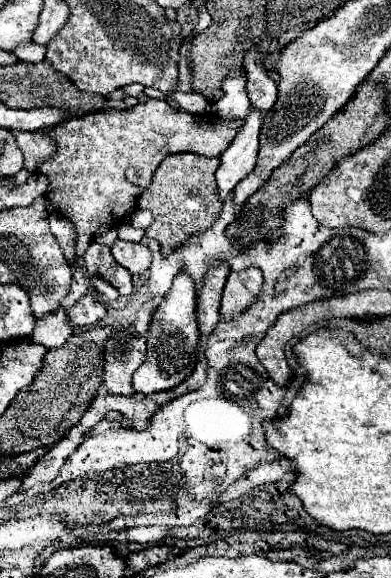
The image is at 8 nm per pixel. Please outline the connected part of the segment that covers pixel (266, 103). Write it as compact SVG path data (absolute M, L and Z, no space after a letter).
M255 50L245 52L245 72L247 72L247 98L251 108L267 112L277 100L277 84L267 76L267 70L259 62Z

